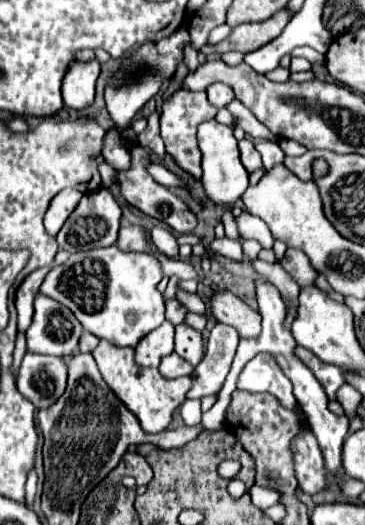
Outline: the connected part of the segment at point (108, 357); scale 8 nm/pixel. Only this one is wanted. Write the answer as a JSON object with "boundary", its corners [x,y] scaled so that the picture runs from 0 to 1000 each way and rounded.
{"boundary":[[[288,646],[271,650],[271,657],[255,669],[255,680],[282,714],[282,726],[304,737],[304,745],[315,745],[315,752],[342,768],[342,775],[381,798],[381,810],[397,825],[436,825],[458,817],[474,783],[501,768],[523,737],[523,718],[452,722],[430,703],[386,703],[364,688],[359,661],[332,665],[332,661],[315,661],[310,653],[293,653]]]}

